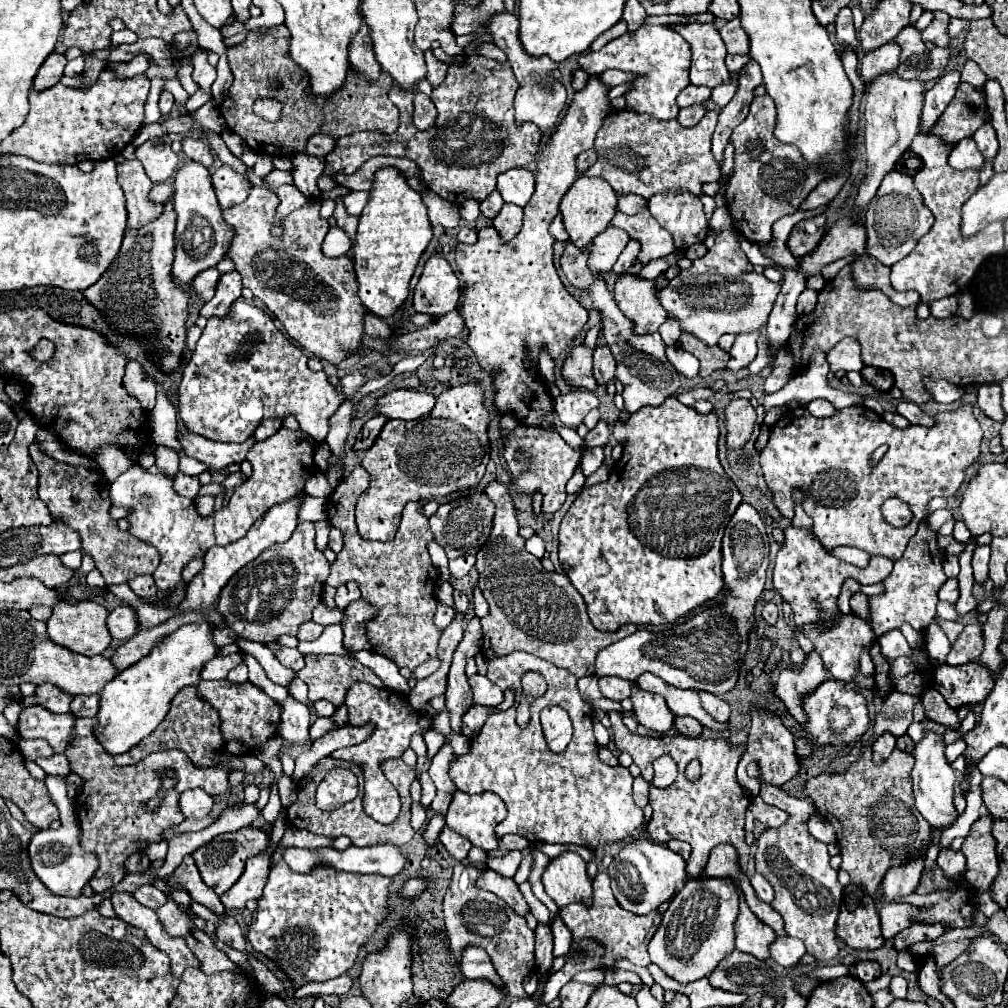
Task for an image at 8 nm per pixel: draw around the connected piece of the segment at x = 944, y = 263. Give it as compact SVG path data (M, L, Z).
M918 134L912 142L912 152L916 152L922 160L922 168L914 176L914 186L924 196L926 206L932 210L936 222L930 228L930 232L916 244L914 250L906 258L896 262L896 266L892 266L890 280L898 292L916 290L922 296L922 302L930 304L934 300L956 294L960 290L956 280L972 280L978 266L982 264L984 250L988 252L992 250L996 254L992 242L996 242L996 232L998 232L996 226L1000 228L1002 222L988 226L984 232L974 234L972 238L964 238L960 234L960 208L966 202L966 198L978 190L978 172L952 170L946 162L950 148L944 144L942 138L930 134Z

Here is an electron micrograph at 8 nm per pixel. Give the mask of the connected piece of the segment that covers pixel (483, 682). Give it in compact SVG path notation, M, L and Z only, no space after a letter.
M474 674L468 678L468 684L472 688L472 694L474 694L474 704L484 704L484 706L496 706L504 700L504 694L502 690L492 684L486 676L480 676L480 674Z

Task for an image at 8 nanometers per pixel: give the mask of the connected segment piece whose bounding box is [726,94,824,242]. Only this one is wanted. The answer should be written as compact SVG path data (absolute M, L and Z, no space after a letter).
M768 94L754 96L746 120L740 126L736 126L730 136L730 142L732 146L736 146L736 152L734 152L734 174L728 180L728 188L726 188L726 204L734 218L734 228L750 242L768 242L772 236L772 224L778 218L792 214L800 206L800 202L810 194L810 190L820 180L824 180L824 174L820 174L816 166L808 166L804 162L800 150L796 150L792 144L784 144L774 138L772 134L774 120L776 120L776 108L772 98Z

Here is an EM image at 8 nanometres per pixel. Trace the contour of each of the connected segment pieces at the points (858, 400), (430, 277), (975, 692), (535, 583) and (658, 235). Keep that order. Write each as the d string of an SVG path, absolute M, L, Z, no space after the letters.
M816 352L810 366L806 366L806 372L800 372L798 376L792 376L792 380L778 392L768 394L762 404L768 410L770 406L784 406L792 400L800 402L802 406L806 406L808 402L816 400L816 398L824 398L828 402L834 402L834 406L840 408L848 408L854 404L862 404L862 396L860 394L852 394L852 392L842 392L836 390L828 384L826 374L830 372L826 356Z
M432 256L414 288L413 309L434 318L452 312L458 306L460 284L442 256Z
M980 662L960 666L940 664L934 672L934 688L952 708L984 702L986 694L992 690L992 680L992 672Z
M490 482L486 488L488 498L494 502L494 524L486 544L476 554L476 568L480 572L478 586L490 606L482 618L486 658L504 656L514 650L524 650L560 668L566 668L576 678L594 674L596 650L630 636L636 626L624 624L616 632L600 632L592 626L584 598L578 594L566 574L548 572L536 556L524 548L524 538L518 534L516 510L506 486Z
M648 210L636 214L636 216L616 212L616 216L612 218L612 226L624 228L630 234L630 238L640 240L642 250L638 254L638 260L644 264L654 258L668 256L676 250L672 236L664 228L660 228L660 224L652 218L652 214Z

